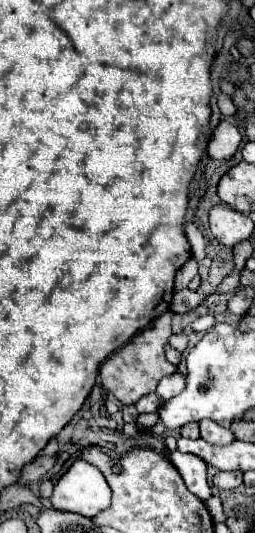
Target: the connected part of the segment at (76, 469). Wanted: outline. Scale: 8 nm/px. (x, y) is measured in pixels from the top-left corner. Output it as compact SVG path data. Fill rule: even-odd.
M76 459L56 483L50 501L58 509L94 517L110 507L110 497L110 487L100 469L84 459Z

